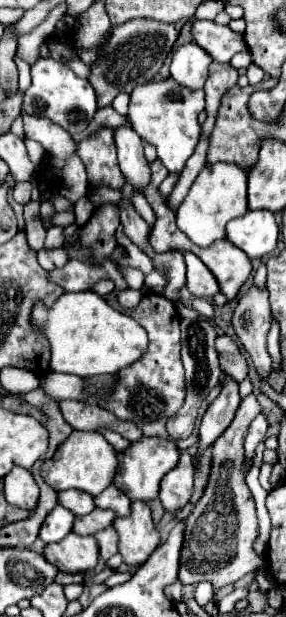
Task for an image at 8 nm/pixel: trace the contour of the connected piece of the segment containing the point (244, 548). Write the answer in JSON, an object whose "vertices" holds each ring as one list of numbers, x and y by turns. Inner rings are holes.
{"vertices":[[249,393,231,425,213,445,213,469,207,483,207,489,193,513,185,519,183,531,183,549,179,559,179,577,199,577,199,581,209,581,217,593,221,587,231,585,245,577,253,569,263,567,263,557,253,551,257,539,257,515,255,503,249,487,245,485,243,469,243,441,247,435,249,423,261,413,257,397]]}

